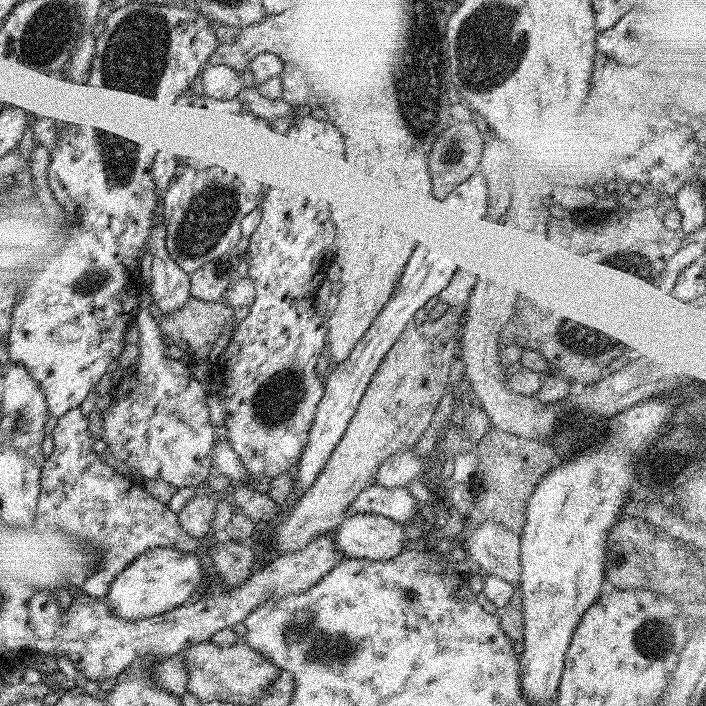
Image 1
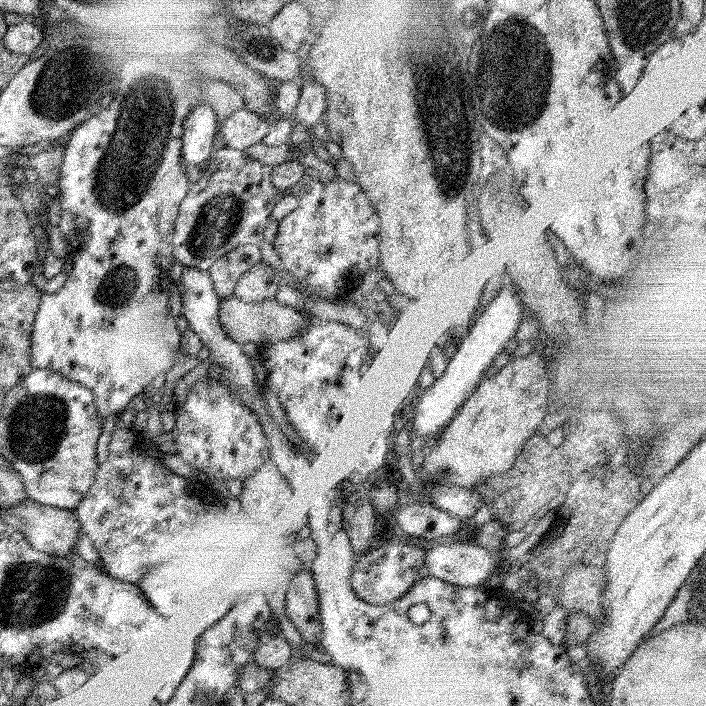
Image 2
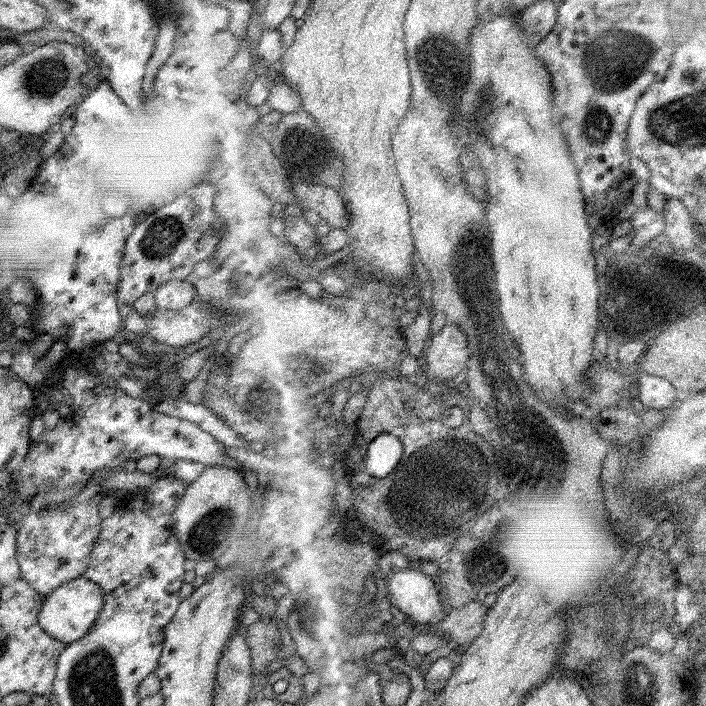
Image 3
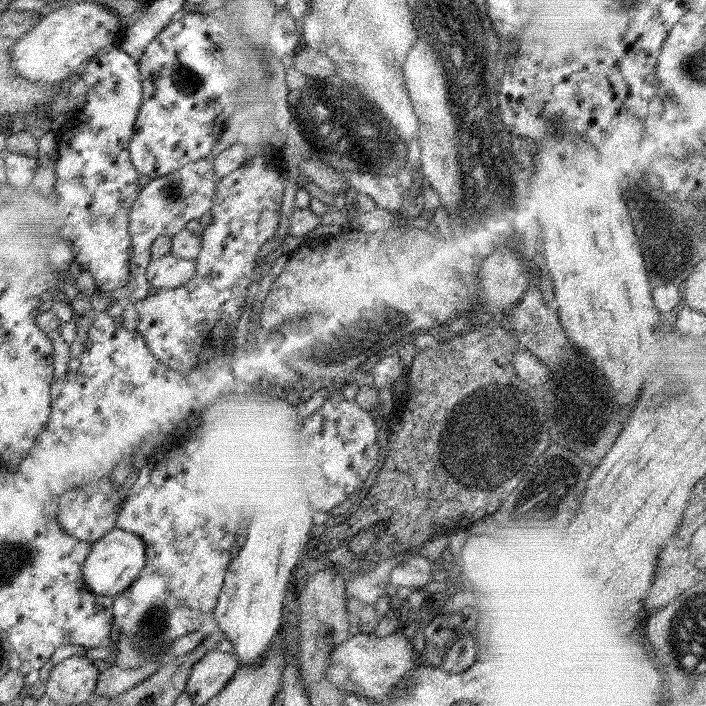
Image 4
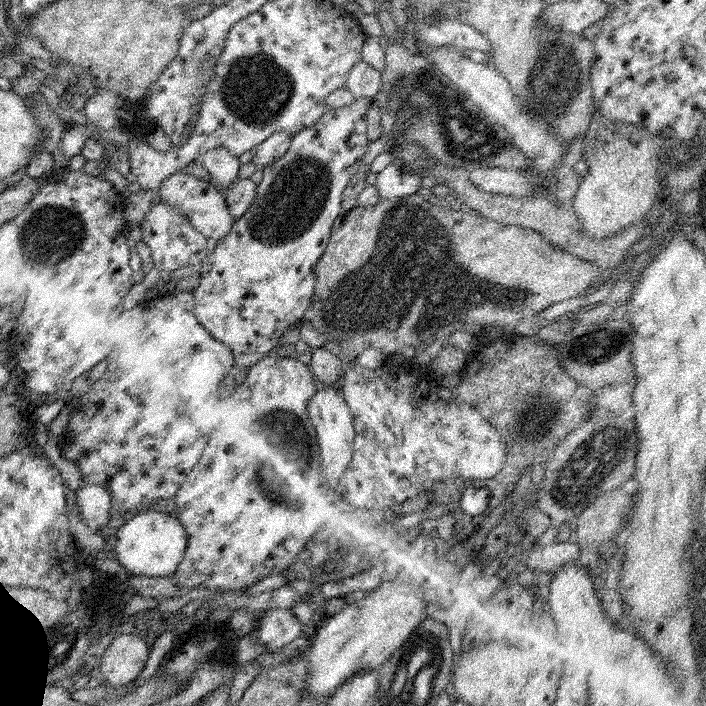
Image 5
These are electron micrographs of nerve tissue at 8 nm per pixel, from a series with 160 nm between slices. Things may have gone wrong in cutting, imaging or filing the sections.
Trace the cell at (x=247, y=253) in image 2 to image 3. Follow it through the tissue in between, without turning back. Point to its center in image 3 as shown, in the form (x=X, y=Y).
(x=172, y=296)

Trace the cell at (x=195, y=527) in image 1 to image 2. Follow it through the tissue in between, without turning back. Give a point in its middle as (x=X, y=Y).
(x=267, y=499)

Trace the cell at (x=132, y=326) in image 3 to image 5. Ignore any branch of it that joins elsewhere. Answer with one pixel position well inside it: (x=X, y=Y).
(x=199, y=200)

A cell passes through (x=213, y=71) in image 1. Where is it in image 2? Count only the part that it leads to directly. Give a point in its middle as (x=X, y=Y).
(x=243, y=130)

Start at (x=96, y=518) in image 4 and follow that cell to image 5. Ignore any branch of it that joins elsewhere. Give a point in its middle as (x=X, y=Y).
(x=93, y=506)

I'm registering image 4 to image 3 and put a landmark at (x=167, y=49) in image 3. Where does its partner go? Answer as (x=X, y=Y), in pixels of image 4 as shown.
(x=168, y=1)

